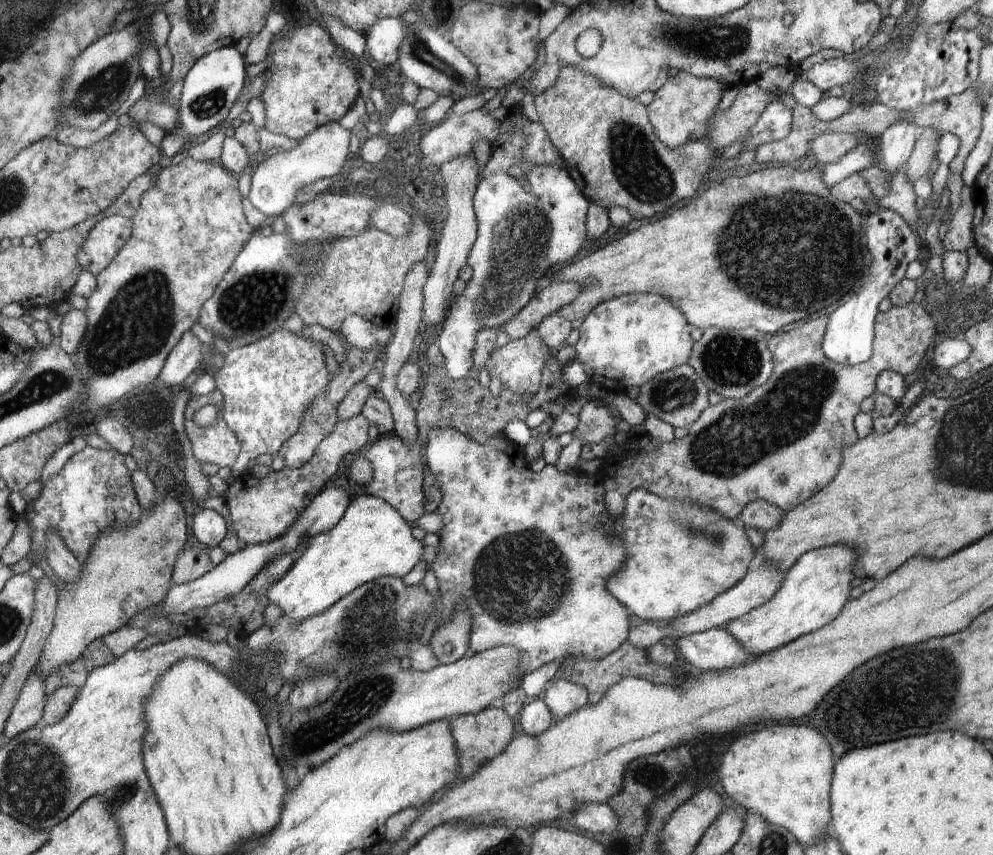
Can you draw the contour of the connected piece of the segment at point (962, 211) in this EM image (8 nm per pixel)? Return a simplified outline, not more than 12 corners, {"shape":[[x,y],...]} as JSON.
{"shape":[[963,185],[962,203],[942,242],[945,251],[974,245],[974,188]]}

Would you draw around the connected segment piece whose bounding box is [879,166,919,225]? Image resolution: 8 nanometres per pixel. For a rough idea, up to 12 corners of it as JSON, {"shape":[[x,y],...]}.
{"shape":[[905,166],[889,176],[891,193],[879,205],[909,224],[918,220],[916,195]]}

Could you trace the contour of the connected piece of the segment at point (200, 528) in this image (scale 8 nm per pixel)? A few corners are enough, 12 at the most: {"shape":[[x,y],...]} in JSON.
{"shape":[[198,509],[191,527],[209,548],[228,534],[225,518],[215,509]]}

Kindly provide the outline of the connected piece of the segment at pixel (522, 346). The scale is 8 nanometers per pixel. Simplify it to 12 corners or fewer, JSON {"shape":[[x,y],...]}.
{"shape":[[537,329],[494,349],[485,362],[519,395],[540,388],[555,351]]}

